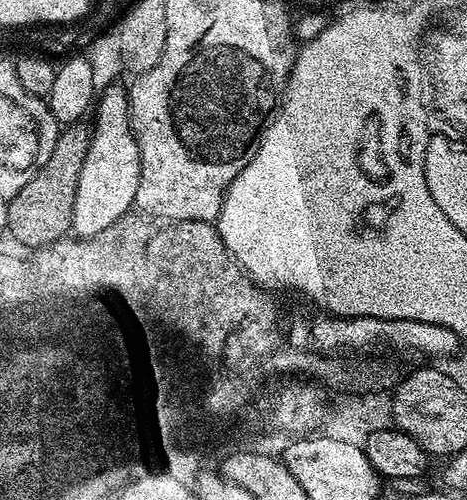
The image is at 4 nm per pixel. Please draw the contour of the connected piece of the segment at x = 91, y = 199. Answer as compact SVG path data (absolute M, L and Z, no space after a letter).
M114 83L102 90L93 105L96 117L91 129L89 155L85 155L85 167L81 167L77 199L73 203L71 227L76 238L101 234L105 228L112 227L122 216L132 212L135 204L137 183L141 179L141 155L131 130L129 93L120 85Z

